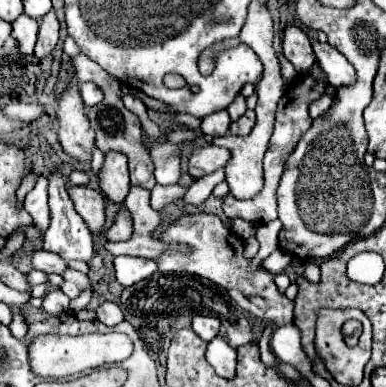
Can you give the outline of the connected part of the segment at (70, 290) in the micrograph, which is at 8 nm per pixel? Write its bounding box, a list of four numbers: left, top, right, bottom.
[60,267,92,299]

